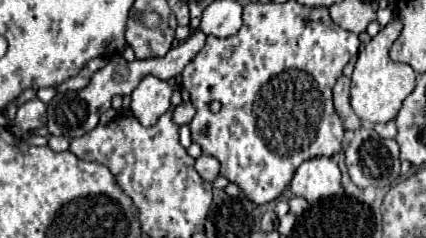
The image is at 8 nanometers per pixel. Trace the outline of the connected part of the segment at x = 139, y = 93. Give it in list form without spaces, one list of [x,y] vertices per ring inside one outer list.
[[[148,75],[134,89],[130,109],[144,127],[152,127],[158,117],[170,109],[170,97],[172,87],[166,81]]]

